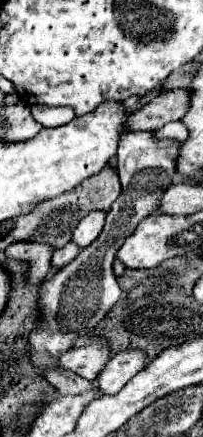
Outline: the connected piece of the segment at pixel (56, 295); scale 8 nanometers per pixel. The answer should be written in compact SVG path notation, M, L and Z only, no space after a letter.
M155 131L125 133L119 143L121 195L109 209L105 229L89 247L85 247L75 257L75 261L59 269L51 279L47 279L39 287L39 307L43 313L43 325L41 329L33 331L33 335L29 335L33 365L61 393L75 395L93 387L87 379L79 377L77 373L59 367L57 357L61 357L61 353L67 351L79 335L87 335L119 299L121 289L113 273L115 253L121 249L123 239L135 231L137 223L157 209L161 191L165 191L165 187L169 187L177 175L179 149L179 141L159 139L155 137Z

